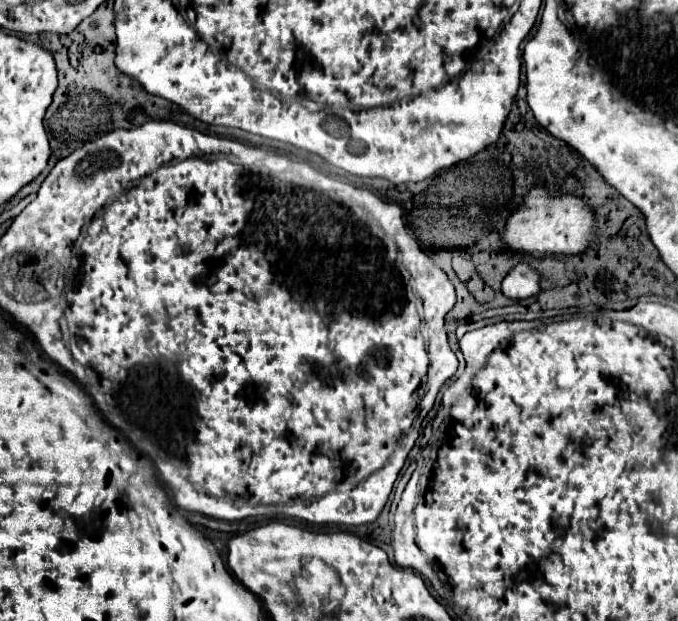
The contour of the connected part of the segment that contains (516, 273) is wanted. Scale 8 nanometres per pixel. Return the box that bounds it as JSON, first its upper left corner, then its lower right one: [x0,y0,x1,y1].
[502,263,540,299]

